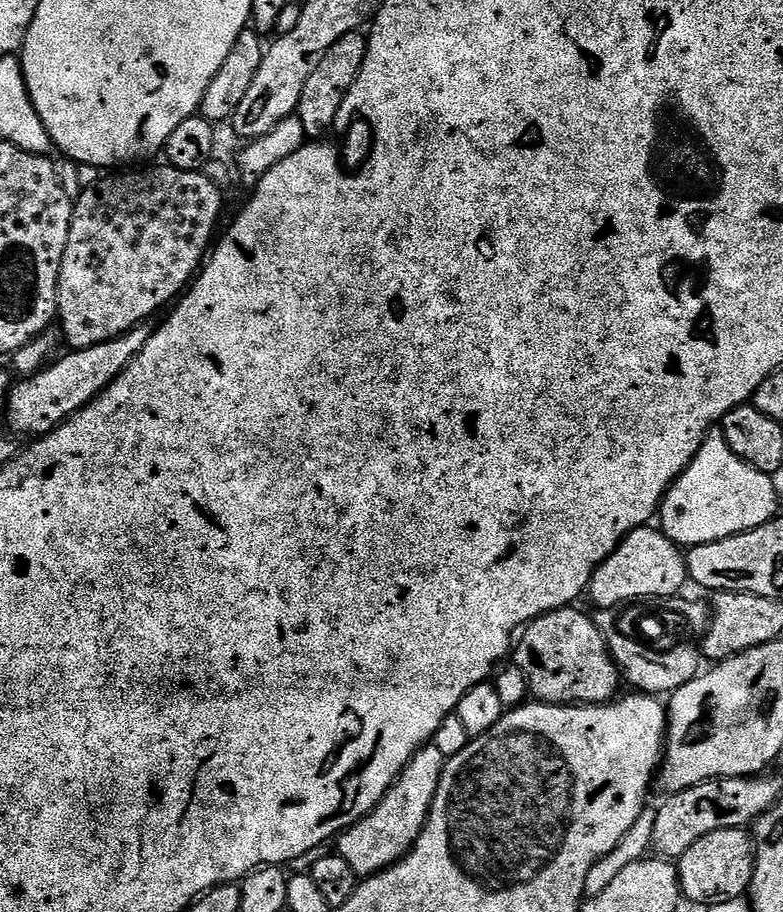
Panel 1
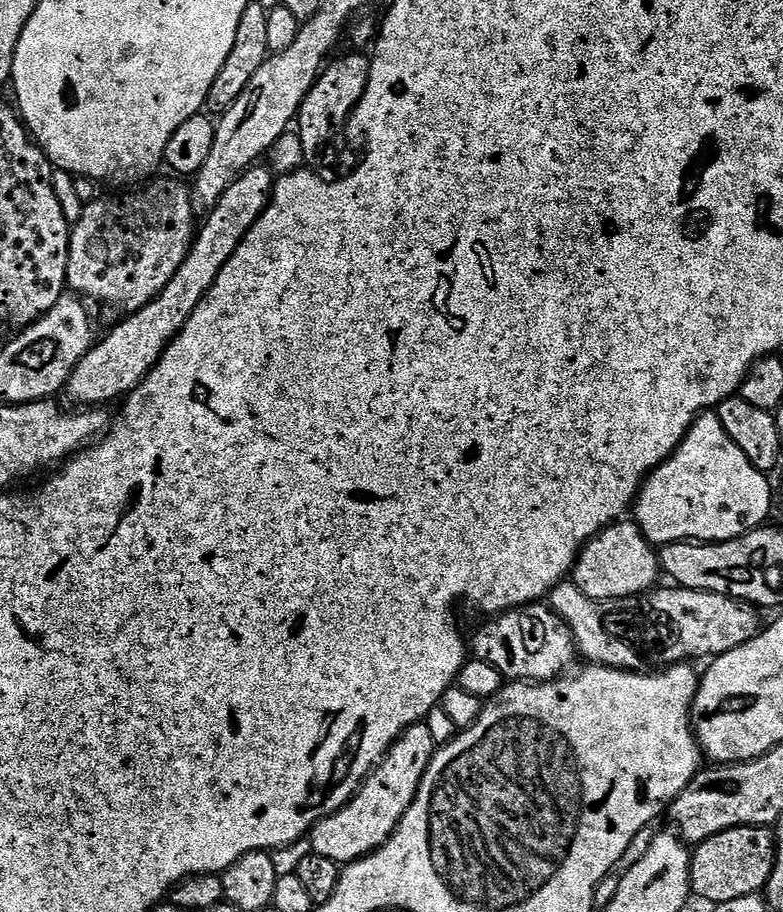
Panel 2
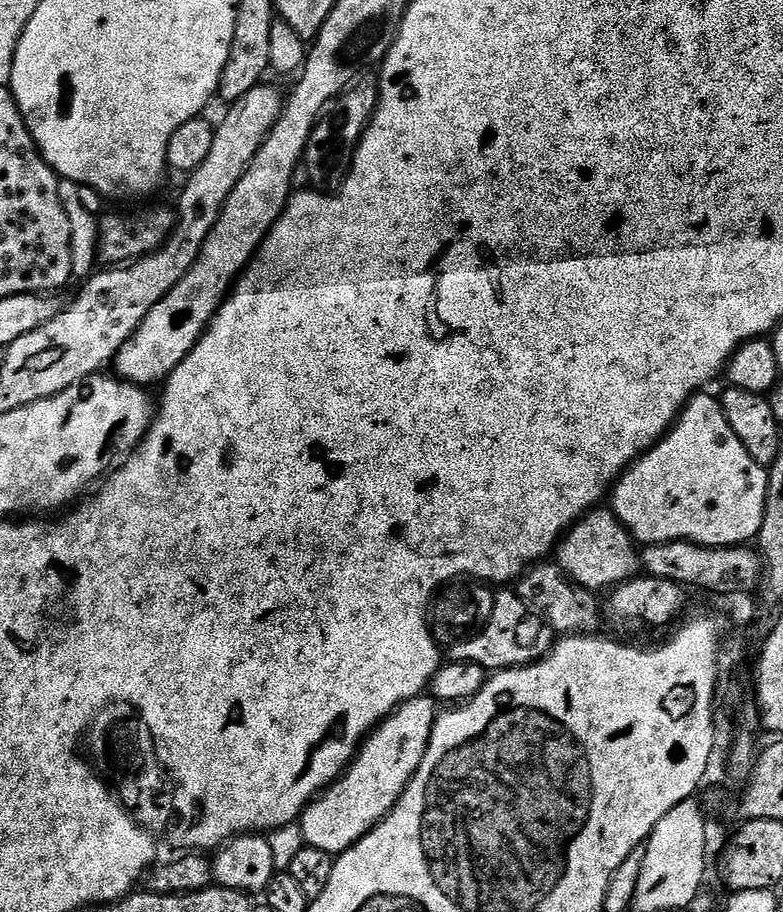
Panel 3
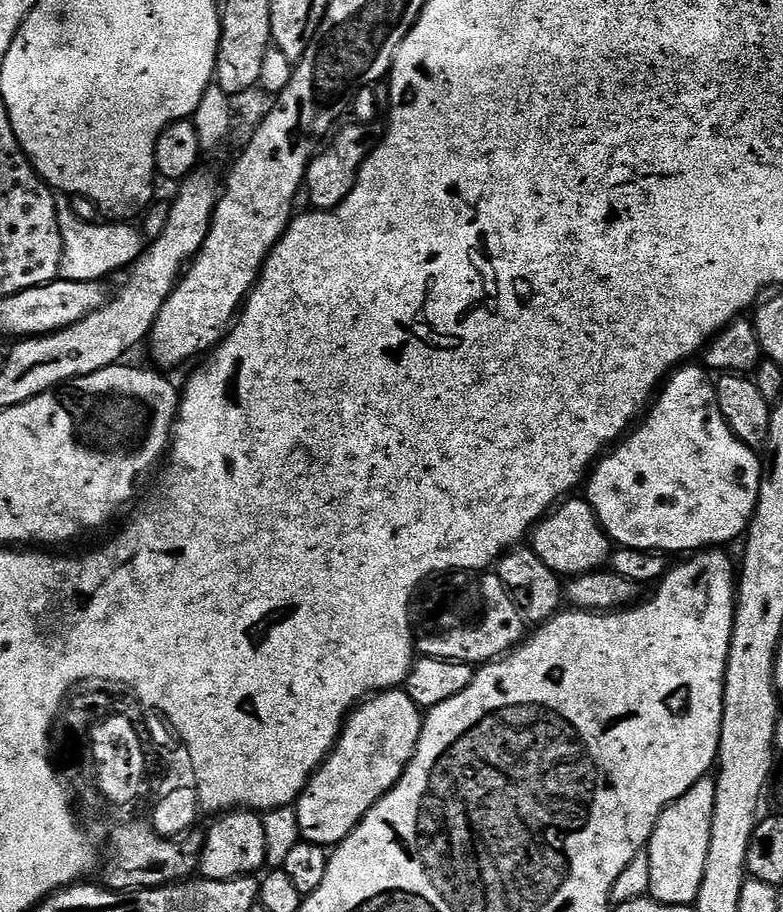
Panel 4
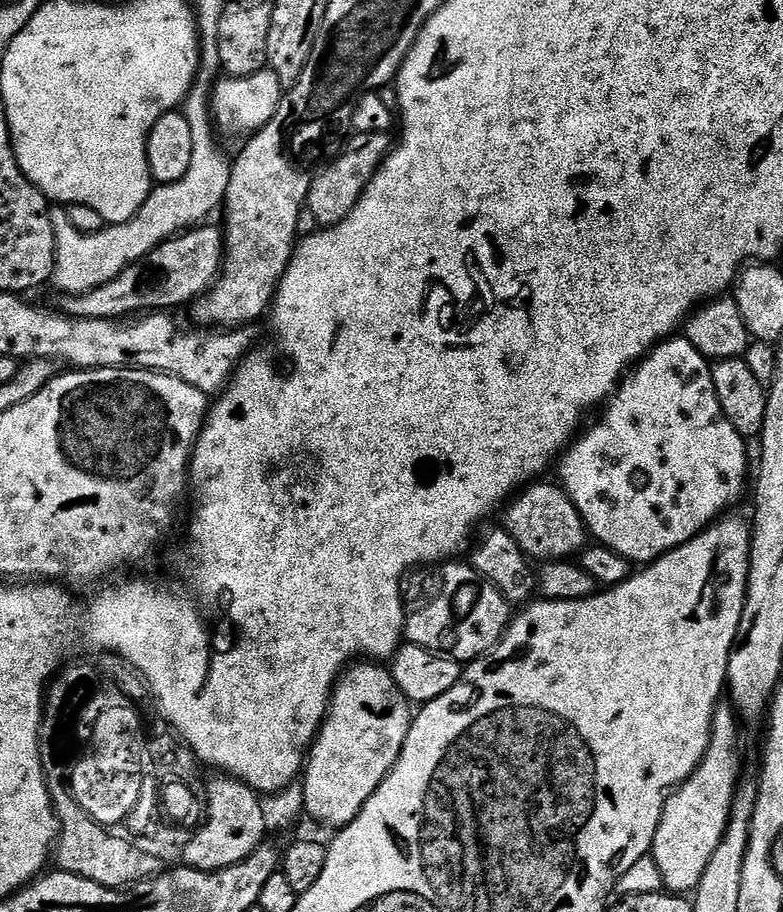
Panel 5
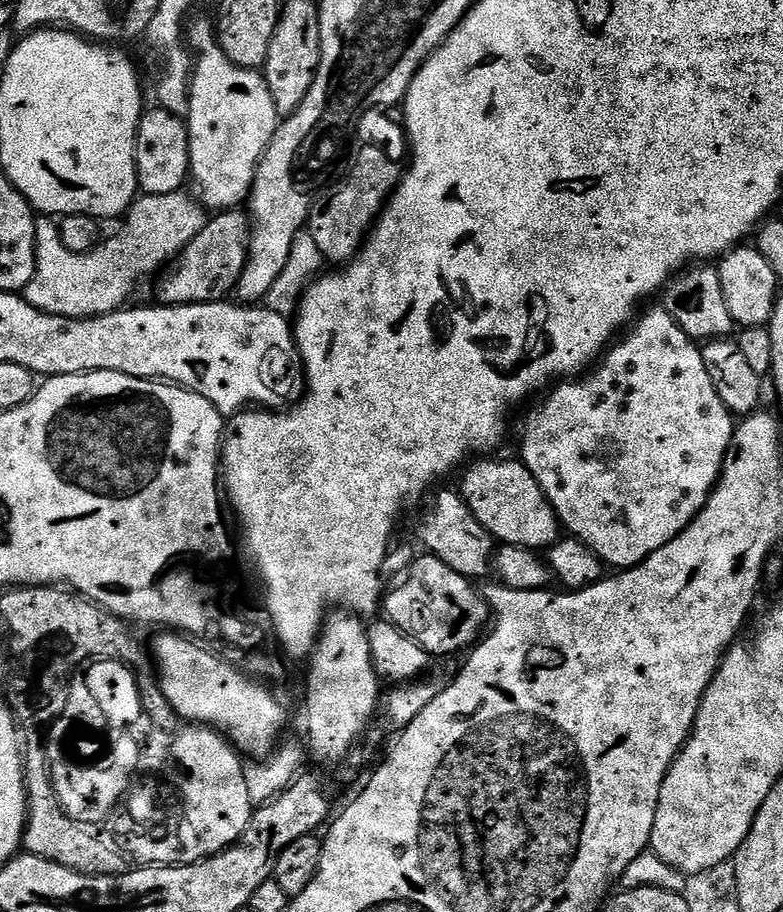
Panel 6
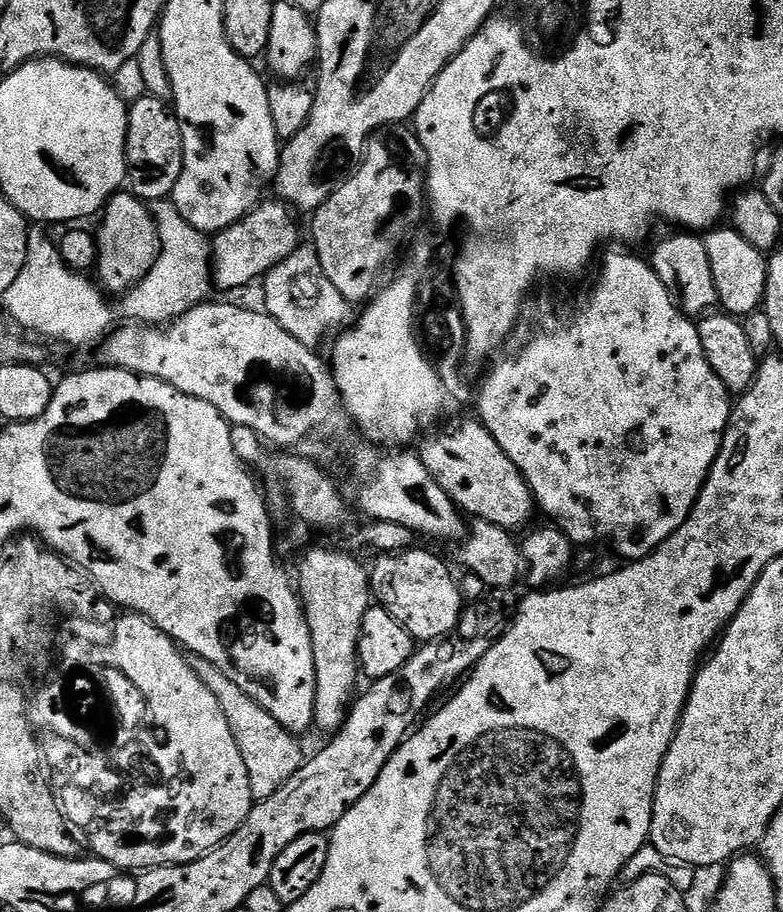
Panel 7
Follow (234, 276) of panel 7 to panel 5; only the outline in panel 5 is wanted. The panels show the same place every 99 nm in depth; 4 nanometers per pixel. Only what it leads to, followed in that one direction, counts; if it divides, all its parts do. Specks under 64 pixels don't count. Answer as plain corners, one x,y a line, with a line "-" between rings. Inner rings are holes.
205,222
159,244
150,254
134,262
118,278
77,296
61,295
59,311
87,320
123,320
149,310
172,310
191,305
216,283
224,266
224,233

